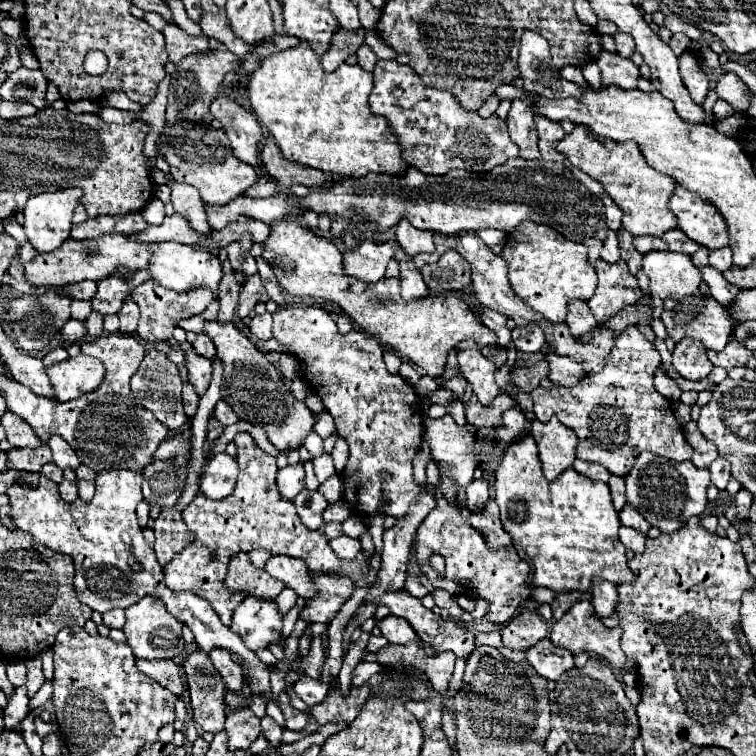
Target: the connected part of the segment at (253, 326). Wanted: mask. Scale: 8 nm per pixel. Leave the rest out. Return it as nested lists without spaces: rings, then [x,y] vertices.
[[[256,314],[250,322],[250,332],[260,340],[272,338],[272,314]]]

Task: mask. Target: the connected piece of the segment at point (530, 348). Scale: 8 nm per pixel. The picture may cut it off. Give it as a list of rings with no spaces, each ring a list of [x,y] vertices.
[[[526,326],[526,328],[514,328],[512,330],[512,342],[522,352],[538,352],[544,348],[544,332],[538,326]]]

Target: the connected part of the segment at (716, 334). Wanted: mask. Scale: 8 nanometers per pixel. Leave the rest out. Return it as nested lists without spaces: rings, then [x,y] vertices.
[[[696,292],[682,300],[664,302],[662,322],[668,330],[668,336],[674,342],[680,342],[684,336],[690,336],[694,340],[700,340],[708,350],[722,350],[728,344],[728,338],[734,330],[734,322],[732,318],[728,318],[724,306],[718,304],[710,294],[702,294],[702,292]]]

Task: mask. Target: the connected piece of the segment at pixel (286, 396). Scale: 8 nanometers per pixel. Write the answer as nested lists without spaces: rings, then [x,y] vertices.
[[[216,320],[208,322],[204,326],[204,334],[212,338],[216,344],[218,358],[224,362],[224,380],[222,380],[222,400],[236,412],[240,420],[250,422],[252,426],[260,426],[266,430],[268,440],[278,450],[288,450],[298,444],[304,444],[304,438],[308,432],[312,432],[314,426],[314,414],[312,410],[294,398],[294,394],[286,388],[282,374],[276,370],[276,366],[266,358],[264,352],[260,352],[242,332],[238,332],[232,324],[220,326]]]

